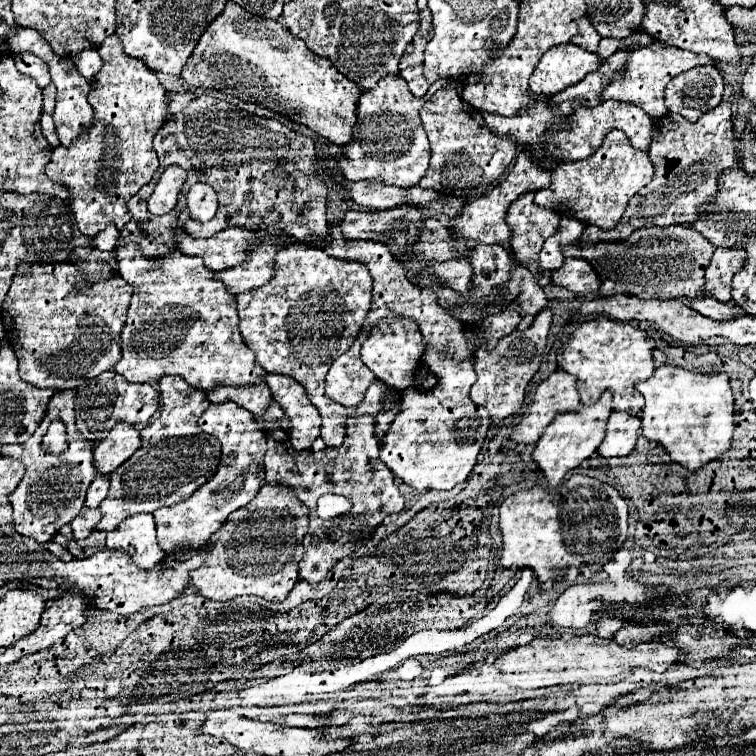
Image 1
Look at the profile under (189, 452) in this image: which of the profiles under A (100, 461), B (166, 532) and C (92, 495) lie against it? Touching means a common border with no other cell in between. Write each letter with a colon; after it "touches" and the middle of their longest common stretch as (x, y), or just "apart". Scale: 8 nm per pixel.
A: touches (131, 456)
B: touches (213, 474)
C: touches (107, 492)

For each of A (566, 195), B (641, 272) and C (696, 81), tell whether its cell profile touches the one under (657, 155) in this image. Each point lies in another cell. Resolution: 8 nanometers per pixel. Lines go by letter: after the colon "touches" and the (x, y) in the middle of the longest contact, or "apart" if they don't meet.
A: touches (629, 198)
B: touches (636, 229)
C: touches (699, 116)

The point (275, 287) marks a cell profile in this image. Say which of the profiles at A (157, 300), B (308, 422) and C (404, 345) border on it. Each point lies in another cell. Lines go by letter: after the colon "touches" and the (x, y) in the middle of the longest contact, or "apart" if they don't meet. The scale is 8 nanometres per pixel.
A: touches (244, 341)
B: touches (306, 394)
C: touches (387, 385)

